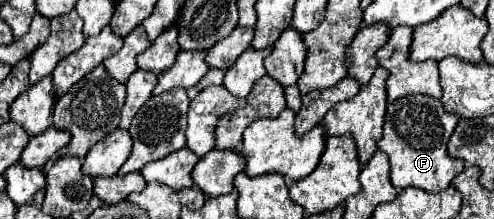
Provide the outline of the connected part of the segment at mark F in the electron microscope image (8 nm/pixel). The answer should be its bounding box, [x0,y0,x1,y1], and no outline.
[377,95,465,193]

